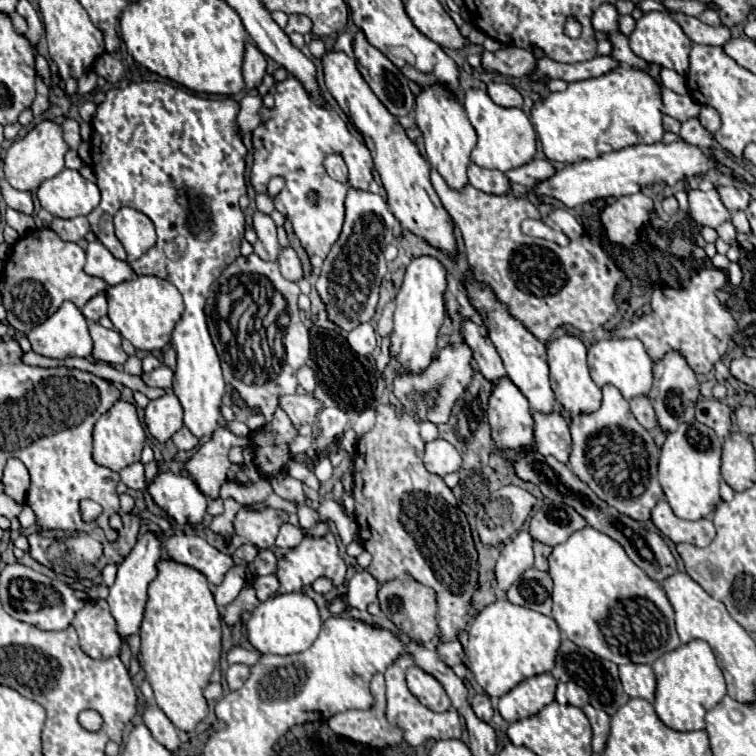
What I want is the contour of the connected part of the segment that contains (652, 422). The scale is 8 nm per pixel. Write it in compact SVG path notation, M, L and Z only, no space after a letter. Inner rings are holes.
M640 397L640 399L632 399L630 401L630 411L634 413L636 421L646 429L650 431L652 435L656 435L656 419L654 419L654 409L652 409L652 403L648 397Z

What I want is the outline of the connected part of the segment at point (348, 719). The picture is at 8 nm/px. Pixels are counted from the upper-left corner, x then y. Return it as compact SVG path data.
M382 673L372 677L370 689L376 695L376 707L372 711L336 713L332 719L328 719L328 725L336 735L348 737L362 745L376 749L396 747L404 741L404 731L386 719L386 687Z

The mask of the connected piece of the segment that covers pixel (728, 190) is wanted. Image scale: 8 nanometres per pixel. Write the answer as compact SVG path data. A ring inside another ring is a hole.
M726 185L726 187L718 187L716 189L720 195L720 201L724 203L724 207L728 211L738 211L738 209L746 209L750 203L750 195L746 189L738 189L734 185Z

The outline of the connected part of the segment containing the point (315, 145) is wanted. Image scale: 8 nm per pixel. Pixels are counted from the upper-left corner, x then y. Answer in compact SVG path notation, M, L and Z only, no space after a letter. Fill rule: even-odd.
M288 77L274 85L274 109L262 111L262 123L252 133L254 143L254 167L252 185L260 193L266 189L266 177L282 177L286 187L280 191L274 207L292 221L294 233L300 239L308 255L326 257L336 243L344 223L344 199L348 189L366 191L373 181L373 160L364 143L356 141L348 131L348 125L326 101L318 105L304 85ZM330 151L340 151L348 165L348 181L340 183L328 177L322 167L322 157Z

